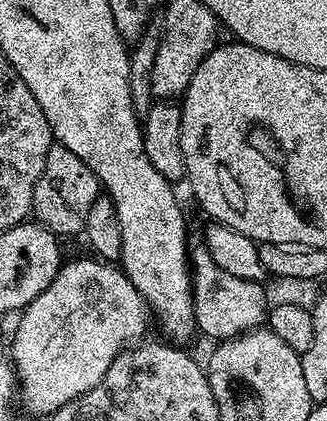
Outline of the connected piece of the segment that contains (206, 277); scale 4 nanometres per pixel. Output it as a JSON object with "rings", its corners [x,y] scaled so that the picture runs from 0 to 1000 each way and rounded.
{"rings":[[[630,584],[581,599],[584,618],[584,694],[590,696],[590,743],[606,793],[636,796],[645,810],[709,805],[746,796],[752,786],[783,784],[813,760],[823,736],[817,701],[804,672],[737,667],[737,658],[713,658],[651,629],[651,610],[639,610]]]}

